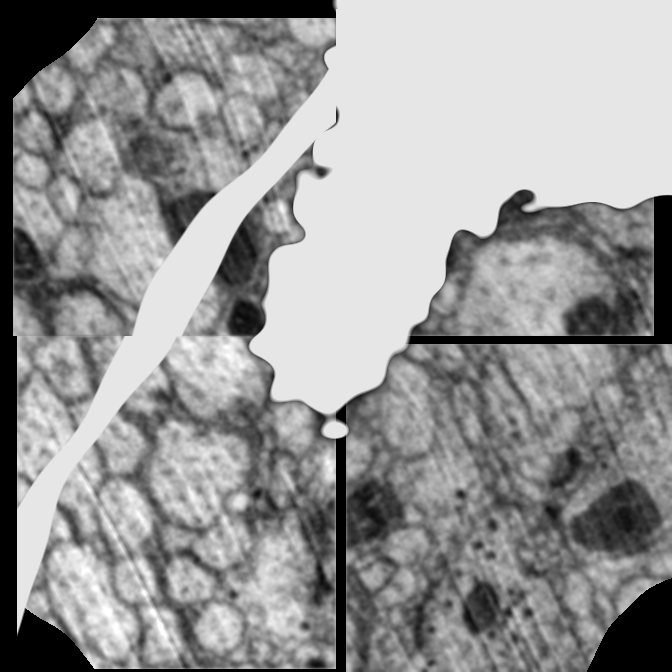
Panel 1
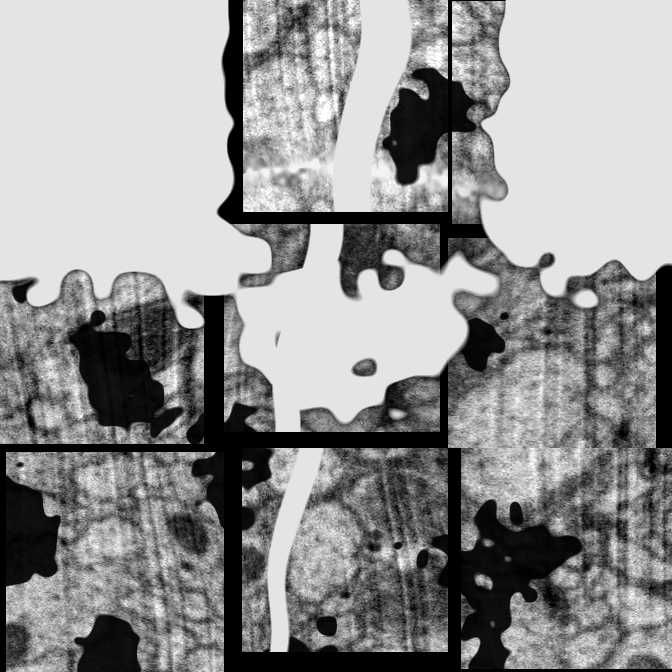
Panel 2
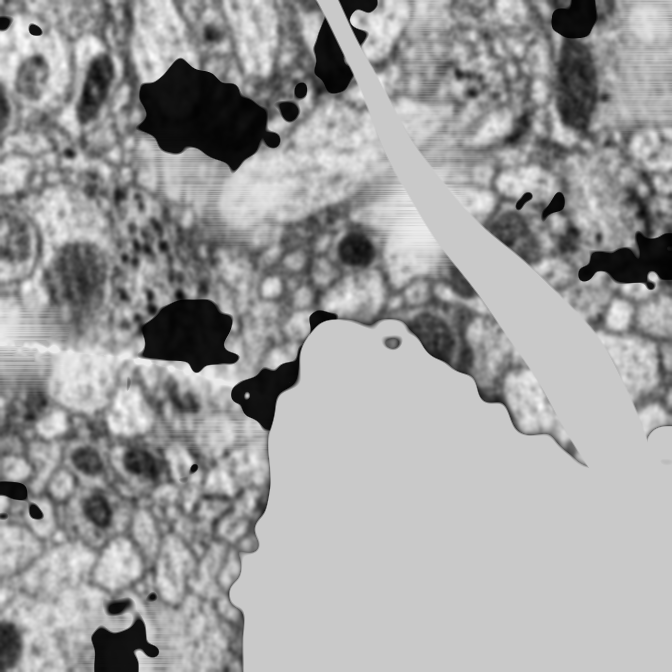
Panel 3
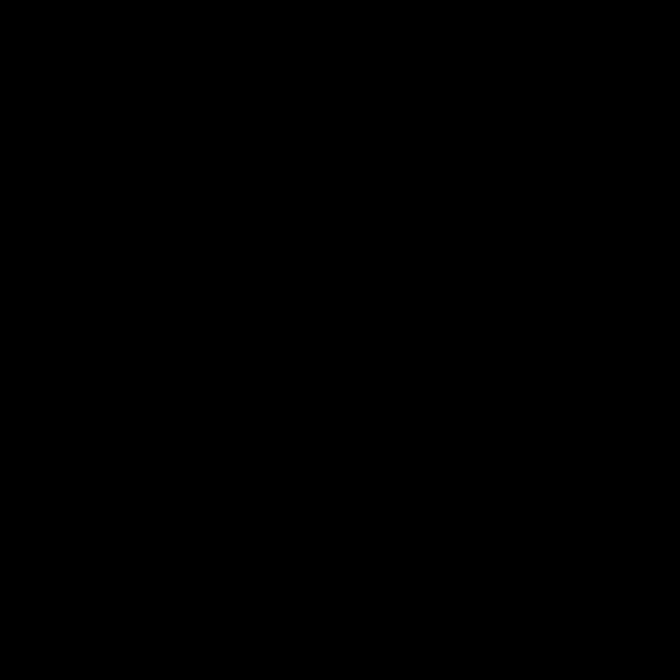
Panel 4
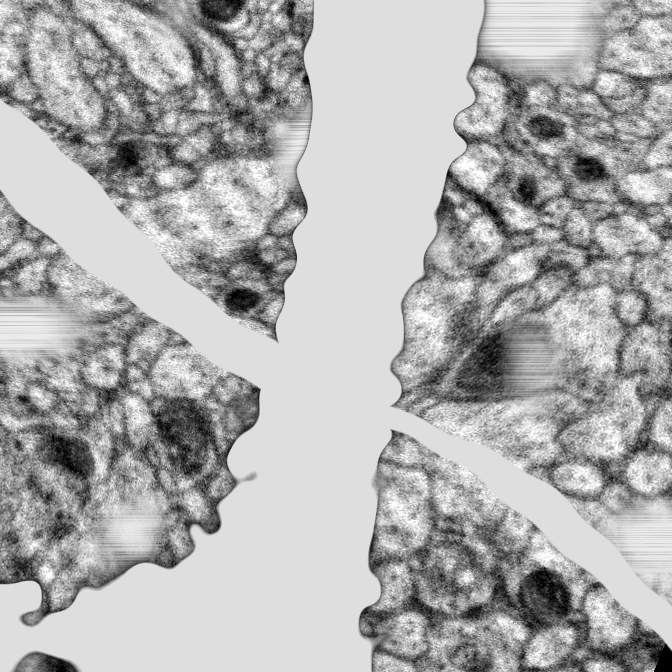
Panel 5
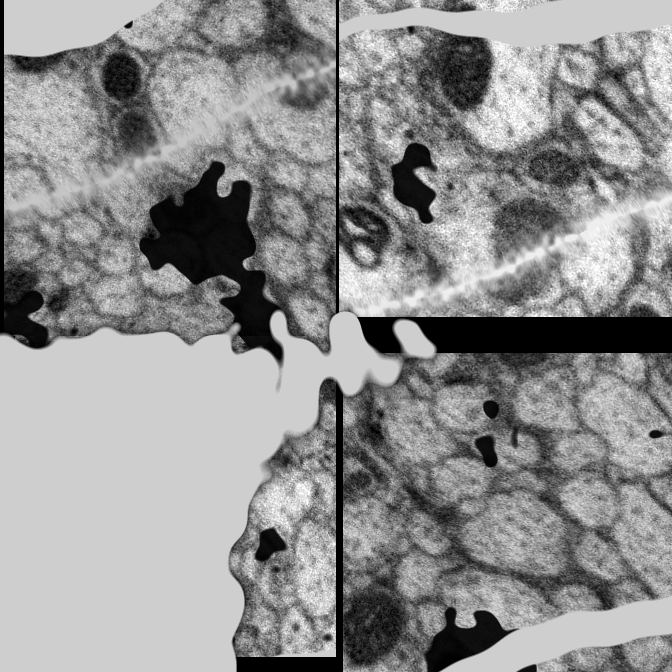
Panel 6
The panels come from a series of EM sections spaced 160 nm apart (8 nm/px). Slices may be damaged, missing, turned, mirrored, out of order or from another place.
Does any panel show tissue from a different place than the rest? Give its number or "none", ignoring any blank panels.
none

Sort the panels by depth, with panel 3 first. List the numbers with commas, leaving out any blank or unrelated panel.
3, 5, 2, 1, 6

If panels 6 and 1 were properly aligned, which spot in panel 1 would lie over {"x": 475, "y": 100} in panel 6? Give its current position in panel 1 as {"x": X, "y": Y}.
{"x": 586, "y": 272}

